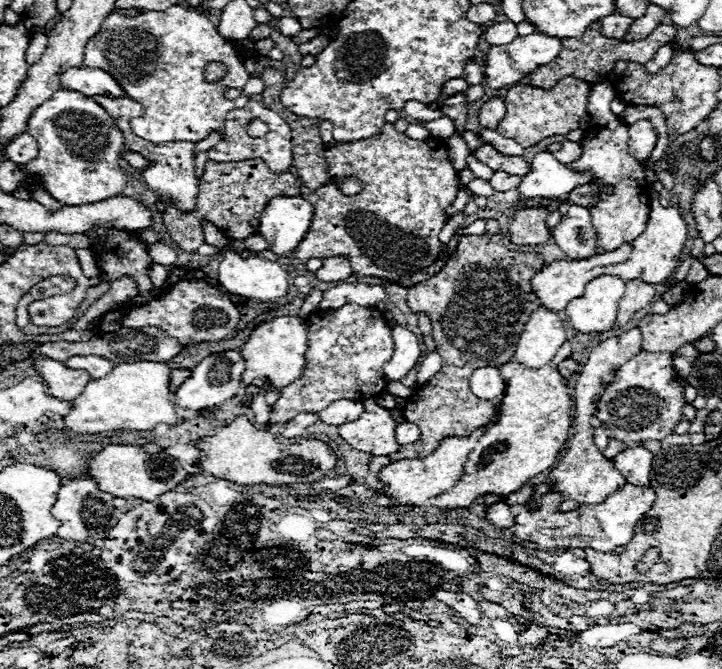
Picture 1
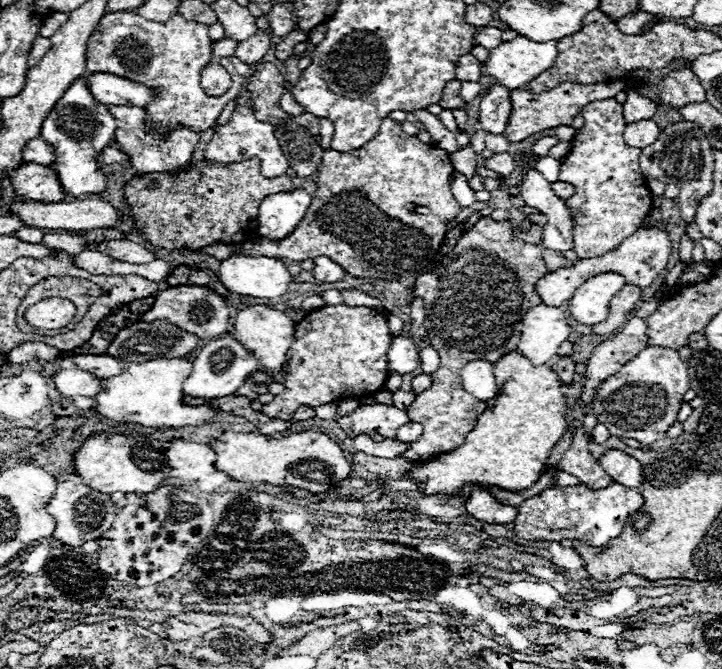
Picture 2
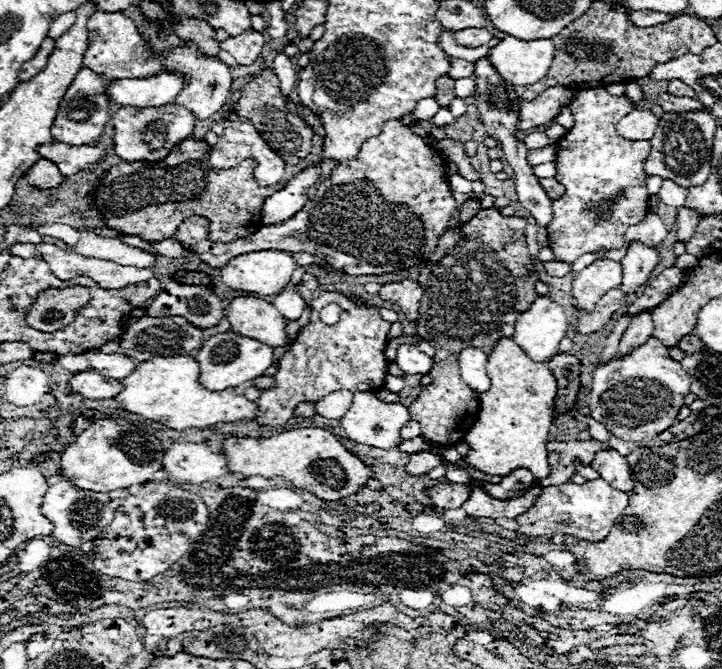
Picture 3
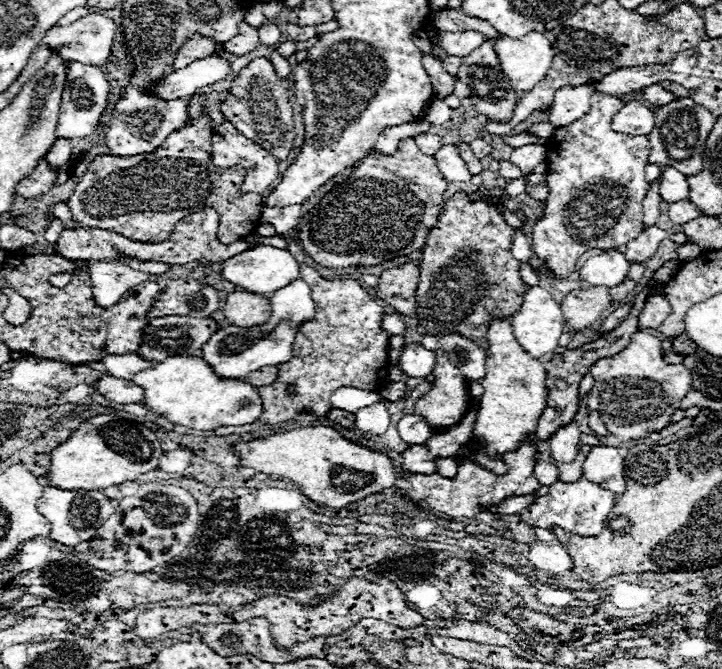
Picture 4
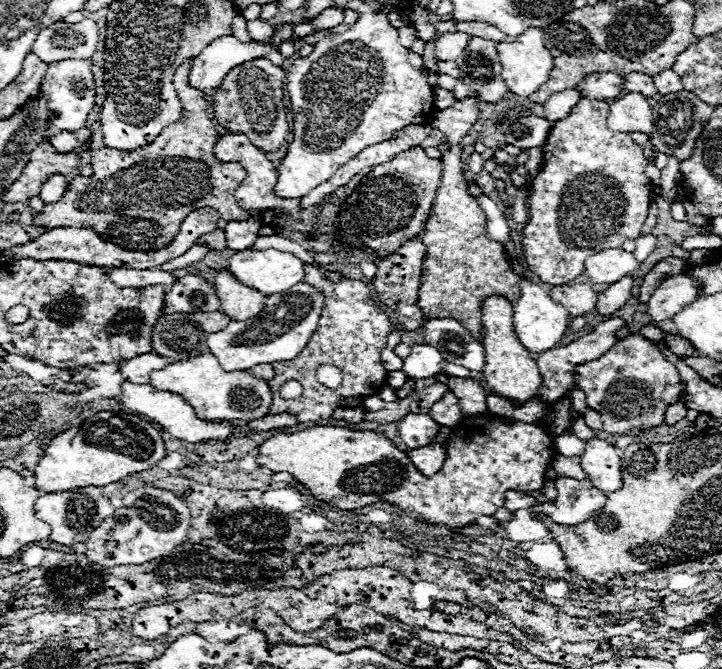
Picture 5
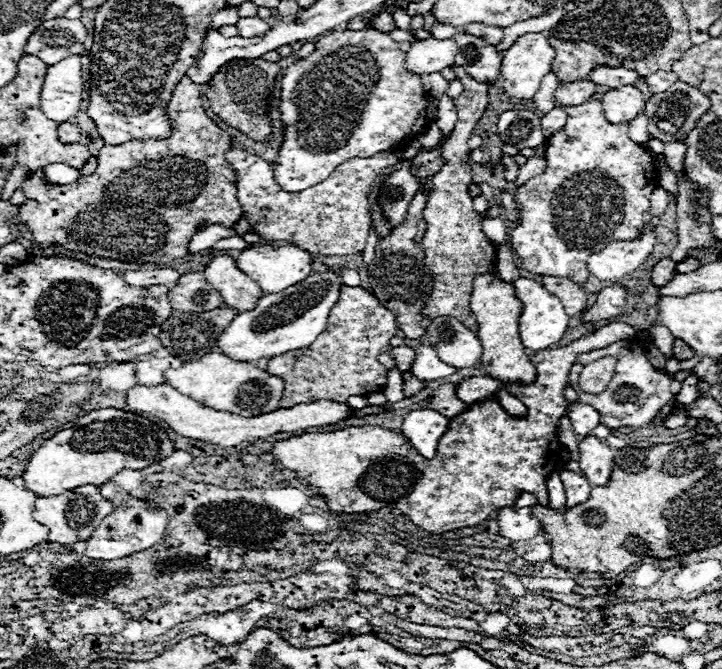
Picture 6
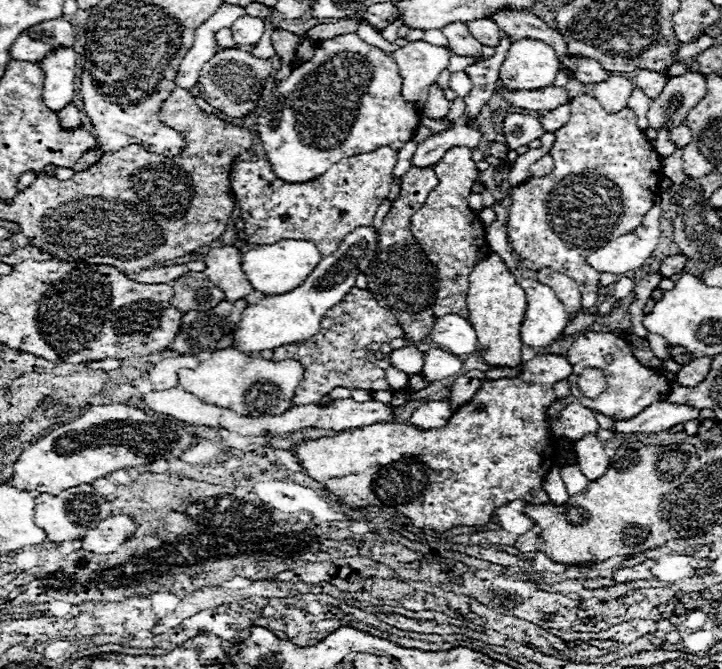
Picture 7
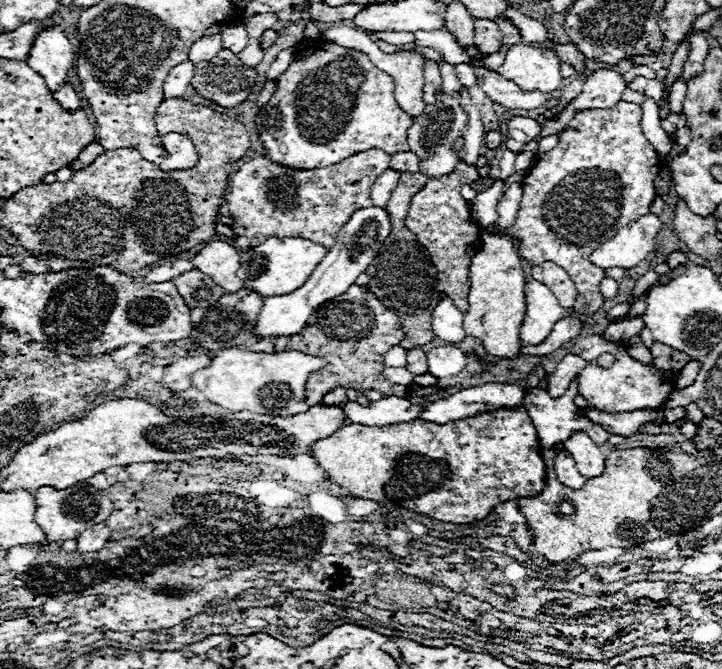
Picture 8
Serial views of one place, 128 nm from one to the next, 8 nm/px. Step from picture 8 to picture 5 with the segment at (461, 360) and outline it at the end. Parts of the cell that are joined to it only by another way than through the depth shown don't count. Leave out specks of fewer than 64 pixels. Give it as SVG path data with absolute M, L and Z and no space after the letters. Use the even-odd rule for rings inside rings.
M416 344L412 346L412 352L408 358L404 358L404 366L402 372L410 378L410 380L420 380L420 378L432 378L440 372L454 376L454 378L474 378L483 382L483 374L481 372L473 372L466 370L464 366L456 366L446 362L440 352L428 344Z

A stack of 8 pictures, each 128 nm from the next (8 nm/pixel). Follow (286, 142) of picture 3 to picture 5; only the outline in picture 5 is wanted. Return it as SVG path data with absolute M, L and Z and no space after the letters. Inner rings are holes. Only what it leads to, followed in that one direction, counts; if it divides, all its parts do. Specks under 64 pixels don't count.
M266 58L244 62L224 76L224 82L214 90L214 118L230 132L240 132L262 152L278 152L286 146L290 134L288 108L284 106L286 72Z

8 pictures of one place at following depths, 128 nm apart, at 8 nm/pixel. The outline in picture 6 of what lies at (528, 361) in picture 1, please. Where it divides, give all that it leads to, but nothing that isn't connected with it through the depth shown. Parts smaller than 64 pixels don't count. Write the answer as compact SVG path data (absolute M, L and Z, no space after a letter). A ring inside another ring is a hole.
M518 278L514 282L514 292L516 292L516 298L522 302L522 314L518 320L518 332L520 332L522 344L528 350L538 352L562 340L564 332L568 330L568 320L570 320L570 316L564 312L562 302L556 296L552 296L540 282L534 282L528 278Z

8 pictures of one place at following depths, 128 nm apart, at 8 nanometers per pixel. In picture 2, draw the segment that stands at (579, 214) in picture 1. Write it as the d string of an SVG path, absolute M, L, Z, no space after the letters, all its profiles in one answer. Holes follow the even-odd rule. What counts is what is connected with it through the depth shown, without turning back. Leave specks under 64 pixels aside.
M528 168L524 174L520 194L528 206L534 206L540 210L540 214L548 216L548 224L542 232L544 246L556 252L574 250L574 218L570 216L572 210L552 192L550 184L536 170Z

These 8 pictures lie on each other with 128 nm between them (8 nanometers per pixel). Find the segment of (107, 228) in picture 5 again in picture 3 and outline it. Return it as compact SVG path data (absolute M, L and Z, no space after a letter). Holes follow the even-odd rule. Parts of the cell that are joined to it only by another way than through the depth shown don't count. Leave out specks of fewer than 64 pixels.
M180 18L174 26L176 36L182 40L194 40L198 44L198 48L206 54L206 56L218 56L220 46L218 42L212 38L214 30L206 20L200 18ZM188 138L162 162L122 162L110 168L102 186L96 190L96 206L102 208L104 220L110 228L128 236L140 236L146 242L162 242L172 238L178 224L190 216L208 218L208 240L234 242L250 236L262 226L260 206L276 190L284 188L282 184L268 188L258 186L254 180L254 166L256 162L246 160L228 170L212 168L208 162L206 144Z

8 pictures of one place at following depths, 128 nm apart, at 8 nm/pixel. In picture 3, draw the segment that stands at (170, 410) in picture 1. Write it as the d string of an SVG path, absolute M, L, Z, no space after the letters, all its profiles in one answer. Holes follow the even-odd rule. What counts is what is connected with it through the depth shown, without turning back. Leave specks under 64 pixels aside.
M192 356L152 358L148 362L140 362L132 376L120 380L120 384L124 384L124 390L112 400L116 400L122 410L144 416L146 420L160 422L172 430L206 428L218 422L256 418L256 402L238 395L235 388L227 388L224 392L208 392L200 388L198 372L198 362Z

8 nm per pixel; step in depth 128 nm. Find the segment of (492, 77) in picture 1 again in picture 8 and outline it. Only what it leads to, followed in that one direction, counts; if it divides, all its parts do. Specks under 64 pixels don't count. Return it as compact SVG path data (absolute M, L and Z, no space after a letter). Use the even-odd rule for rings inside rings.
M516 44L506 54L506 60L498 72L526 92L554 92L560 90L564 82L560 76L560 60L554 50L544 46Z

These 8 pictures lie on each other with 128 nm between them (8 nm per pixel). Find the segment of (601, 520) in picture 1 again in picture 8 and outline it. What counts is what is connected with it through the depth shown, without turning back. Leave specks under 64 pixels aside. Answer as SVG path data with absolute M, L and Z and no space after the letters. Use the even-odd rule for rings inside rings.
M566 450L556 454L556 474L558 474L558 480L572 490L578 490L586 484L586 478L580 476L576 462L572 460L572 456Z

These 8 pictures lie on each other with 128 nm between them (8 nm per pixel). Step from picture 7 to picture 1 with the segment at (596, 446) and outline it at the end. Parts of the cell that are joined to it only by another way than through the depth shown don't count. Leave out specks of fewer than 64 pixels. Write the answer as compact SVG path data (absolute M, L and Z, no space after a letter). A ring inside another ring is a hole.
M642 446L626 448L624 452L612 458L614 466L622 472L628 484L634 486L648 486L650 484L650 468L652 468L654 454Z

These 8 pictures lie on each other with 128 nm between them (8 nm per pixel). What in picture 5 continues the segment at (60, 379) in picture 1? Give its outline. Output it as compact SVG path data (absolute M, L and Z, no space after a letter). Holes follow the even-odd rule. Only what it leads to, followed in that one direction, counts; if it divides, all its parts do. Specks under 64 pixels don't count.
M122 382L122 394L120 394L120 402L124 402L124 406L132 412L144 414L150 420L156 420L160 426L164 426L174 438L180 440L188 440L188 442L202 442L202 440L218 440L222 442L228 434L230 434L230 426L224 422L206 422L206 420L198 420L192 406L188 402L184 402L178 394L168 394L168 392L160 392L156 388L152 388L150 384L132 384L132 382Z

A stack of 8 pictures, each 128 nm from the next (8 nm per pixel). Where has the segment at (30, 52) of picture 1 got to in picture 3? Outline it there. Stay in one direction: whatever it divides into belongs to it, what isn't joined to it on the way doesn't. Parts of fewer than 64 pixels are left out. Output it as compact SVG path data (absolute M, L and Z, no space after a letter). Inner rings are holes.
M44 38L44 42L42 42L40 50L36 52L36 56L22 66L22 70L20 70L20 82L30 80L32 76L36 76L44 68L44 64L48 62L48 56L50 56L52 50L54 50L54 40L52 38Z

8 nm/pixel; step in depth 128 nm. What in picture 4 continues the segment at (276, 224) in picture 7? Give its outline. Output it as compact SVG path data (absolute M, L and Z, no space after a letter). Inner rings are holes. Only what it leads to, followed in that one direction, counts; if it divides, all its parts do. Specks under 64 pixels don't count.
M224 120L220 126L216 126L212 130L212 164L218 168L230 168L230 166L244 166L246 168L246 190L244 192L258 192L258 194L268 194L280 180L280 170L278 170L278 160L264 150L262 146L258 146L256 142L248 140L246 136L242 136L236 126L228 120Z

